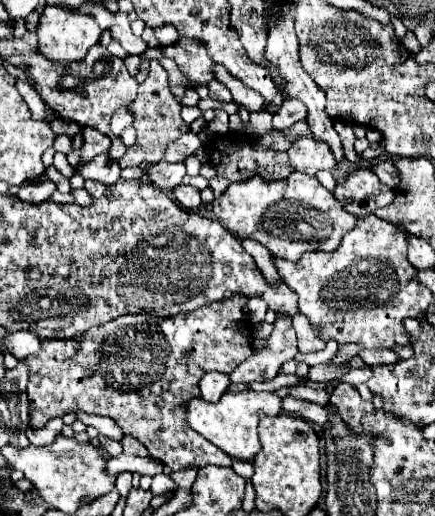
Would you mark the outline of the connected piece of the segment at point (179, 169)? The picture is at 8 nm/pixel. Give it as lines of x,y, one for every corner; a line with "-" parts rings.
160,161
148,169
150,181
160,189
174,189
182,183
182,177
186,175
184,163
166,163

